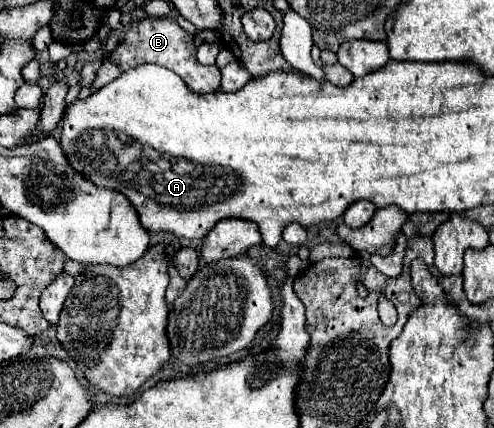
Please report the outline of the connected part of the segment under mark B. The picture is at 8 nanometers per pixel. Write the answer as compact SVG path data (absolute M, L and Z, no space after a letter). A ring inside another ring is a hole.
M156 17L156 19L142 19L138 23L132 23L132 27L126 31L124 41L106 57L96 71L96 79L92 83L92 93L102 89L106 83L120 77L126 69L138 67L140 63L156 63L166 69L172 69L176 75L184 79L184 83L196 91L196 93L214 93L220 87L220 69L216 65L206 67L200 65L196 59L196 53L192 51L192 35L186 33L176 19L172 17Z

